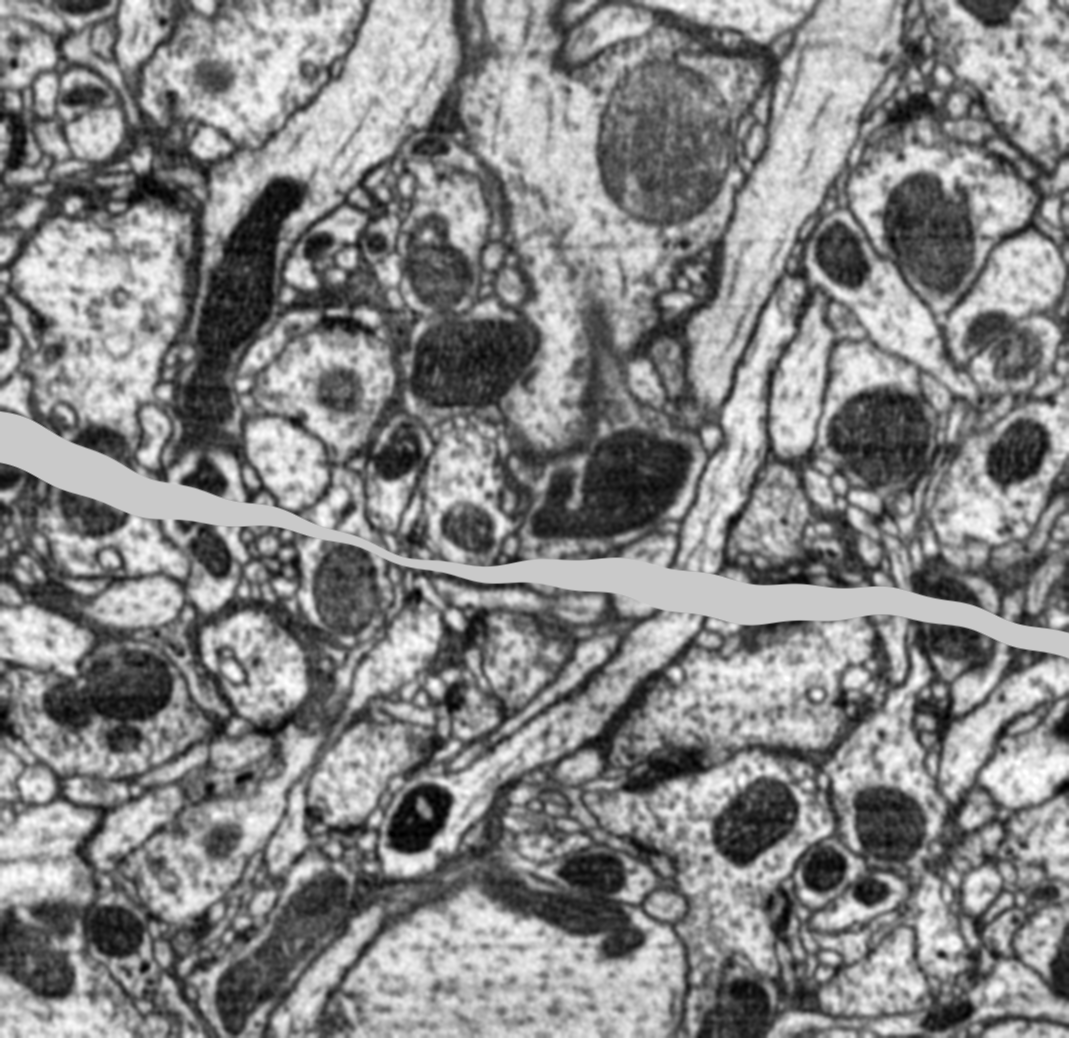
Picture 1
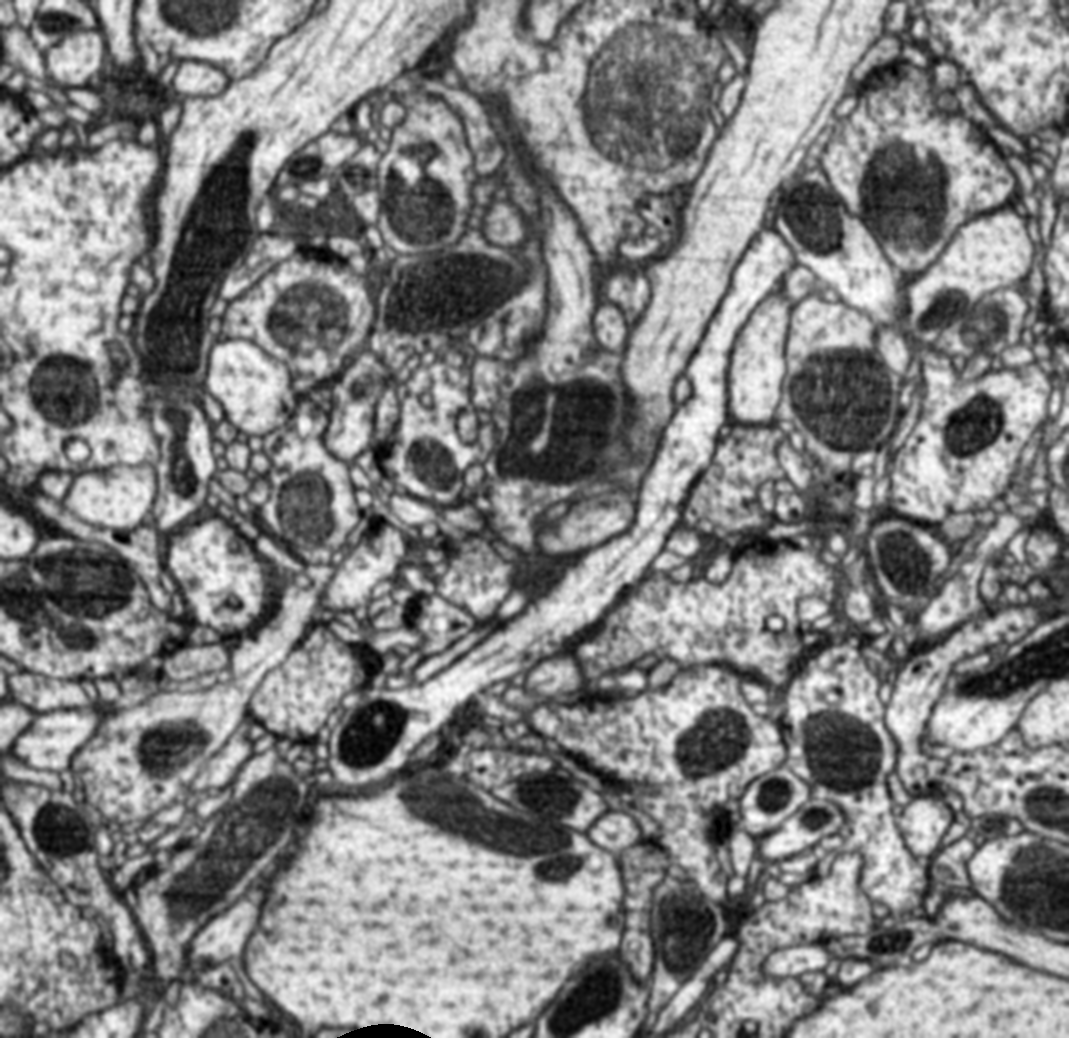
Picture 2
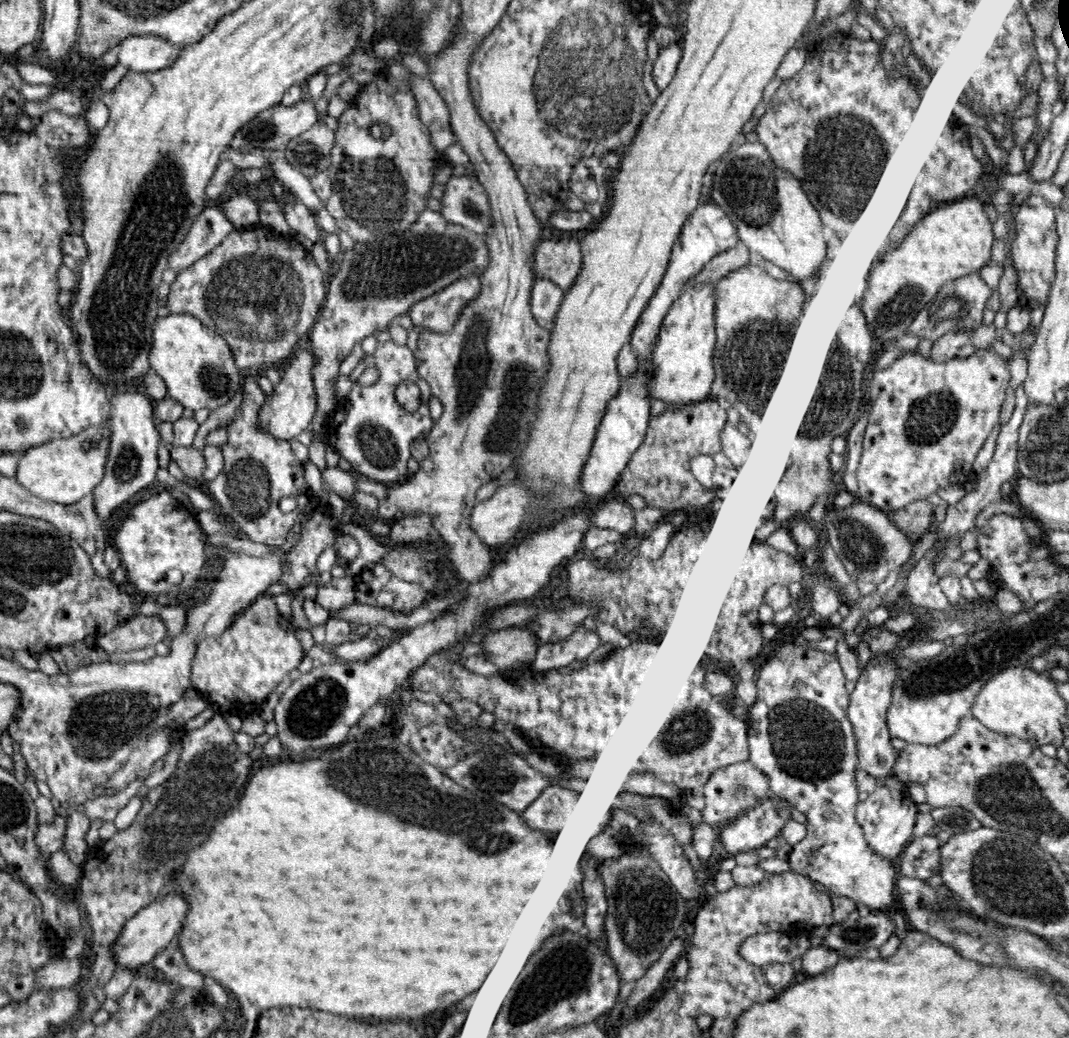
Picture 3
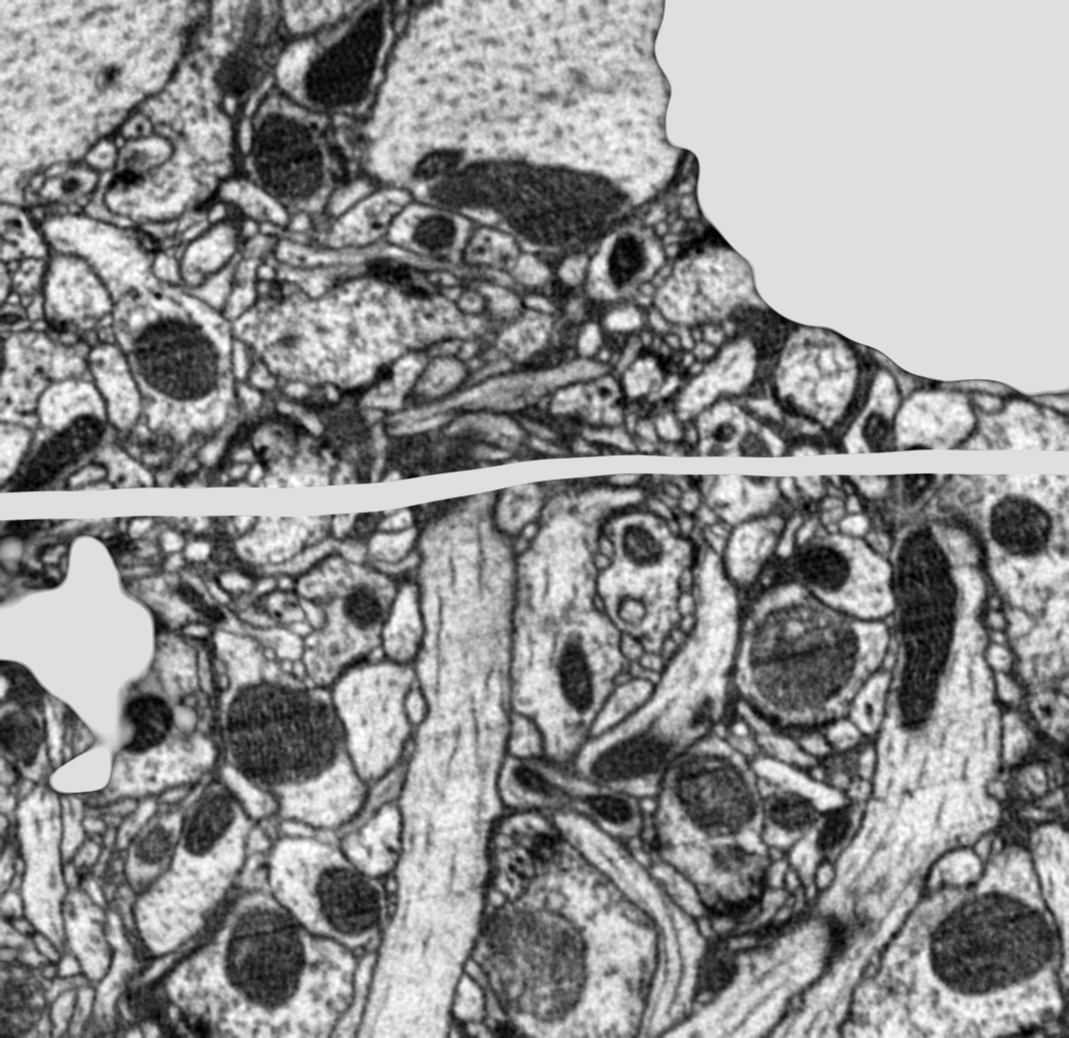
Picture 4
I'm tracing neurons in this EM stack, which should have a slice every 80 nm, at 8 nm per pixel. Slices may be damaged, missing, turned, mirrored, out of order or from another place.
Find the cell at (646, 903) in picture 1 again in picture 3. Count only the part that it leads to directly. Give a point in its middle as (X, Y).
(557, 809)

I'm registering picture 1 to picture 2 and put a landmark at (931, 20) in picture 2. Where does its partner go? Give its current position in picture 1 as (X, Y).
(948, 44)

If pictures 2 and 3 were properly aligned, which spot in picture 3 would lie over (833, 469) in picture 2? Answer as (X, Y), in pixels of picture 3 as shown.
(800, 458)

